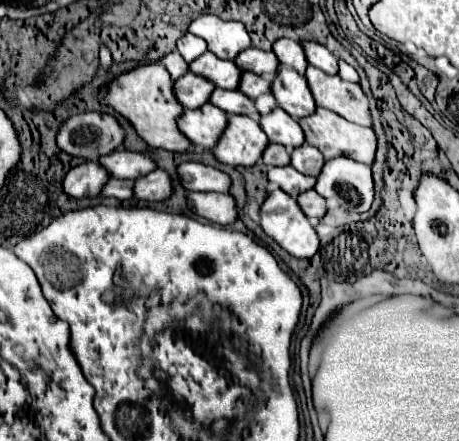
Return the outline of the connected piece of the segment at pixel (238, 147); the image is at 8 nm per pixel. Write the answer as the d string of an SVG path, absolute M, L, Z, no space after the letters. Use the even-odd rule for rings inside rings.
M229 115L229 125L213 149L213 155L233 167L253 167L267 145L269 139L265 131L261 131L259 121L247 115Z

